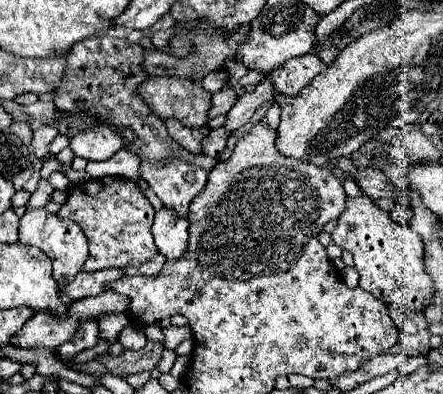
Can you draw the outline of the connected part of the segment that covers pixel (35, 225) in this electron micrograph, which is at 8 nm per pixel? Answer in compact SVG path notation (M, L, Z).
M33 209L33 211L27 211L23 217L21 217L21 225L19 225L19 243L25 243L25 245L33 245L33 247L39 247L51 261L53 261L53 277L57 281L57 287L63 289L67 287L75 275L83 269L83 263L87 259L87 239L85 235L81 233L81 229L67 221L67 219L61 219L57 215L49 215L45 213L45 209Z

